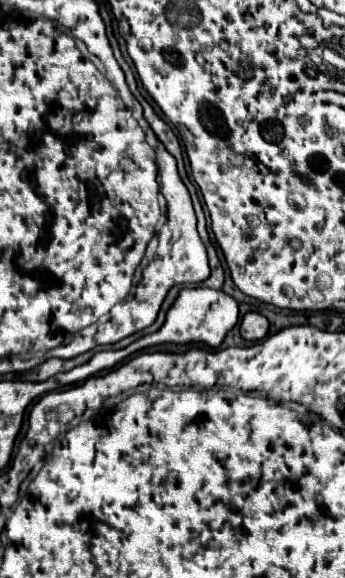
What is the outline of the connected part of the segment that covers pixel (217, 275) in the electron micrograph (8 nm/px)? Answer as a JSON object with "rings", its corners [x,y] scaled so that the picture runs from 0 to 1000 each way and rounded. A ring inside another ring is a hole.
{"rings":[[[580,407],[580,410],[586,410],[586,420],[597,424],[603,448],[609,448],[609,465],[614,465],[614,476],[609,476],[597,486],[586,486],[580,493],[586,493],[586,497],[614,497],[614,500],[643,500],[643,493],[649,493],[649,465],[643,465],[638,452],[632,452],[626,431],[614,427],[603,407]]]}

